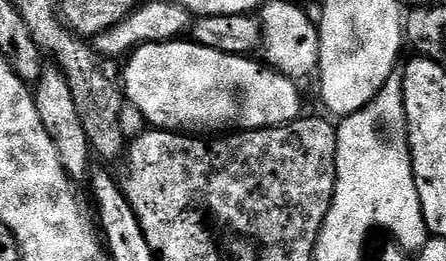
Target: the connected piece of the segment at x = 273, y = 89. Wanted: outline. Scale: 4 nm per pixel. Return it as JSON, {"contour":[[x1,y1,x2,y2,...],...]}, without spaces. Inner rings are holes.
{"contour":[[186,39,169,40,166,44,140,44,126,57,127,69,121,76,126,99,148,120,155,130,184,134,223,134,228,130,275,128,300,119,299,92,290,76,261,65,255,58,230,56]]}

